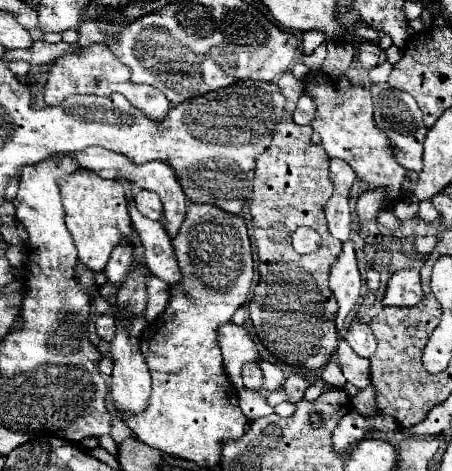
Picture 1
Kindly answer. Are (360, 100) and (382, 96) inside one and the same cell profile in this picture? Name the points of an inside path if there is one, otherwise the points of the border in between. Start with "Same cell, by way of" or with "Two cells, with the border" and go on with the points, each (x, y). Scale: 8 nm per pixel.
Two cells, with the border (369, 86), (374, 106), (374, 121), (387, 135), (387, 138), (391, 139), (397, 162), (408, 171)

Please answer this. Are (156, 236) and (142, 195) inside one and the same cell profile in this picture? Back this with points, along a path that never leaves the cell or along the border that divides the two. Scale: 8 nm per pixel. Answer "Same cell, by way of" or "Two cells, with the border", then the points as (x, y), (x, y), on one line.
Two cells, with the border (133, 199), (135, 206), (137, 207), (137, 210), (145, 218), (149, 218), (149, 220), (154, 221), (160, 221)

